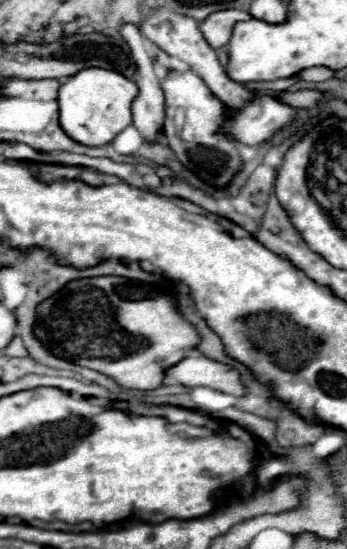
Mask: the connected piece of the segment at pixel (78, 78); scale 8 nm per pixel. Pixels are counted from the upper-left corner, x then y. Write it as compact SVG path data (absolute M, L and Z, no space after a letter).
M87 68L77 72L59 88L59 124L67 136L85 146L103 146L115 140L131 124L131 100L139 94L139 88L133 80L125 78L115 70Z

